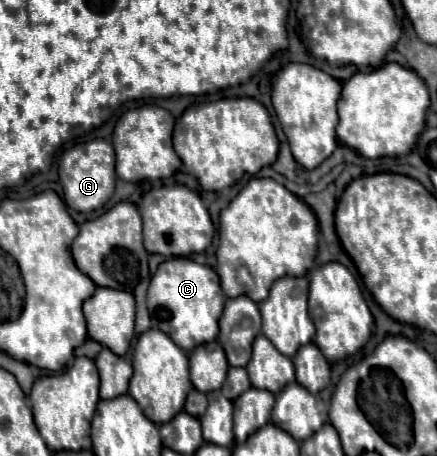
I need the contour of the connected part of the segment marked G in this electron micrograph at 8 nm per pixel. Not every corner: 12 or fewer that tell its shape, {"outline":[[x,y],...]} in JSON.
{"outline":[[97,138],[67,150],[69,208],[93,212],[115,190],[115,152]]}

